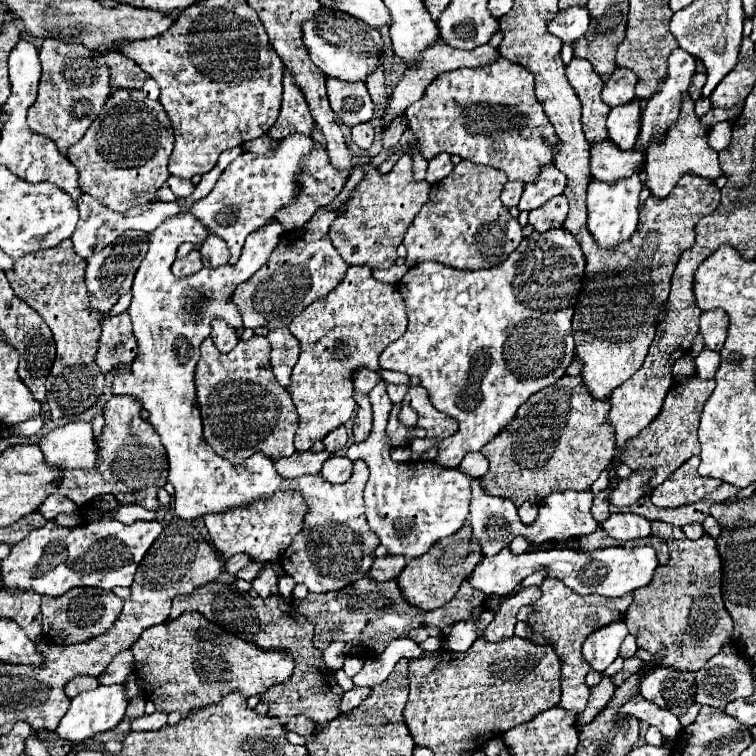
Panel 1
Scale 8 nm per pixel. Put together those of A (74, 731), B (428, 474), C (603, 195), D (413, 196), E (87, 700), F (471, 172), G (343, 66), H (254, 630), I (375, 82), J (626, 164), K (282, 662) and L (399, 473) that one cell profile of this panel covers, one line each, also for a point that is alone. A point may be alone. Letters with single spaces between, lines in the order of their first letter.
A E
B L
C
D
F
G
H
I
J
K

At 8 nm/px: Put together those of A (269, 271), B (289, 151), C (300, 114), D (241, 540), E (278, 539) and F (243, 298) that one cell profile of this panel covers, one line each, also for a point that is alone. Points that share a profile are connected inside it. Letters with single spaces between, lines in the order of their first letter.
A F
B
C
D E

